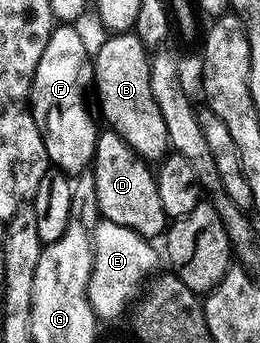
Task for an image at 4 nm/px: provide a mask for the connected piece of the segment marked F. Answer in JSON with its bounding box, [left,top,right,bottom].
[30,23,98,175]

